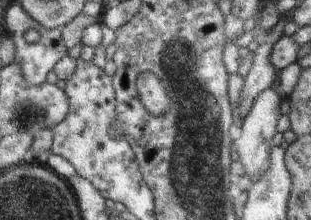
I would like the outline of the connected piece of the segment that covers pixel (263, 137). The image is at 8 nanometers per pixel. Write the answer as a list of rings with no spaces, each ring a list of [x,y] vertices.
[[[276,76],[274,84],[258,95],[249,115],[237,128],[235,150],[240,156],[239,161],[244,167],[244,174],[250,176],[252,182],[269,169],[270,151],[275,147],[272,140],[274,140],[274,135],[277,133],[276,124],[278,124],[278,119],[283,115],[280,111],[280,103],[283,100],[281,88],[278,86],[278,76]]]

